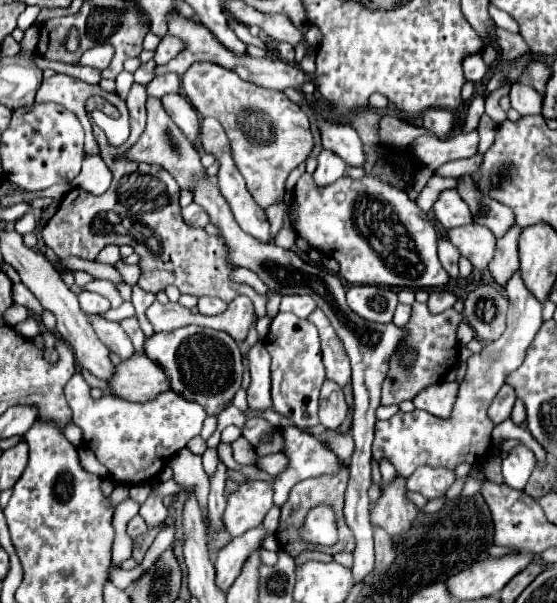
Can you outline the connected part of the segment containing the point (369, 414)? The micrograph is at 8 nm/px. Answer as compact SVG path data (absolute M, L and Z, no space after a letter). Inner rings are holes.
M209 177L207 181L201 181L195 187L195 201L207 211L209 215L209 223L215 225L219 229L219 235L227 247L227 263L235 265L235 267L245 267L251 269L253 273L259 275L259 279L273 291L279 295L309 295L317 301L317 307L325 311L325 315L329 317L331 325L335 327L335 333L339 335L339 339L345 345L345 351L351 359L351 379L353 379L353 393L355 393L355 409L353 409L353 429L351 435L355 439L355 453L349 459L349 469L351 469L351 477L349 477L349 485L347 485L347 493L345 493L345 521L349 525L349 529L355 533L355 563L351 567L355 583L361 583L371 571L373 571L373 563L375 563L375 553L373 553L373 525L369 521L369 509L371 509L371 501L369 501L369 487L371 487L371 443L373 443L373 429L375 429L375 411L379 407L379 395L381 395L381 383L389 371L389 357L393 355L393 351L397 349L403 331L393 325L393 323L369 323L365 319L361 319L357 313L353 313L347 307L345 301L345 287L341 283L341 279L329 271L323 271L319 267L313 267L309 263L305 263L297 253L289 251L289 249L281 249L275 243L261 243L259 239L247 235L237 221L233 219L231 207L225 201L225 197L221 197L219 185L217 185L217 177Z

